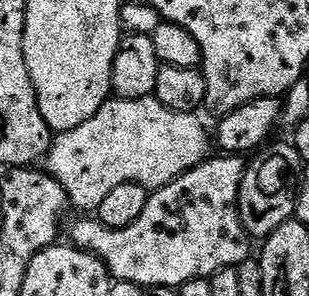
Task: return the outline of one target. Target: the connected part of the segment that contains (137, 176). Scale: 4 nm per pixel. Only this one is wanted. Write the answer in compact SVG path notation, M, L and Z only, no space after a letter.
M154 95L146 98L109 98L102 108L77 129L59 132L53 140L44 161L47 172L66 189L69 204L84 213L95 212L103 198L126 183L140 184L149 191L165 187L170 181L184 175L203 163L212 149L212 137L194 113L182 114L166 109Z

